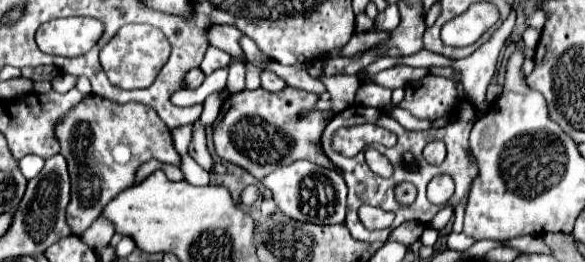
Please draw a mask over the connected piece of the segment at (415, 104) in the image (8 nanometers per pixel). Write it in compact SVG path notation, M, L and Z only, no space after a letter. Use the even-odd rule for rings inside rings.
M427 75L425 79L415 81L415 85L405 87L405 99L401 107L411 111L419 119L435 121L449 115L455 105L459 105L459 101L463 101L461 83L445 77Z

